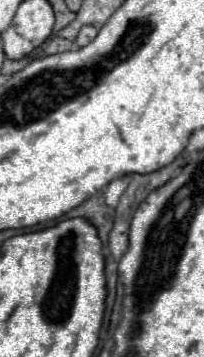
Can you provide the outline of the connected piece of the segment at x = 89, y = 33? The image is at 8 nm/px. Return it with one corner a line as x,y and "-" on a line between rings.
82,26
82,30
80,30
78,36
76,36
76,44
78,44
78,46
86,46
86,44
90,44
90,42
96,38
96,34
98,34
96,28
92,28
92,26

